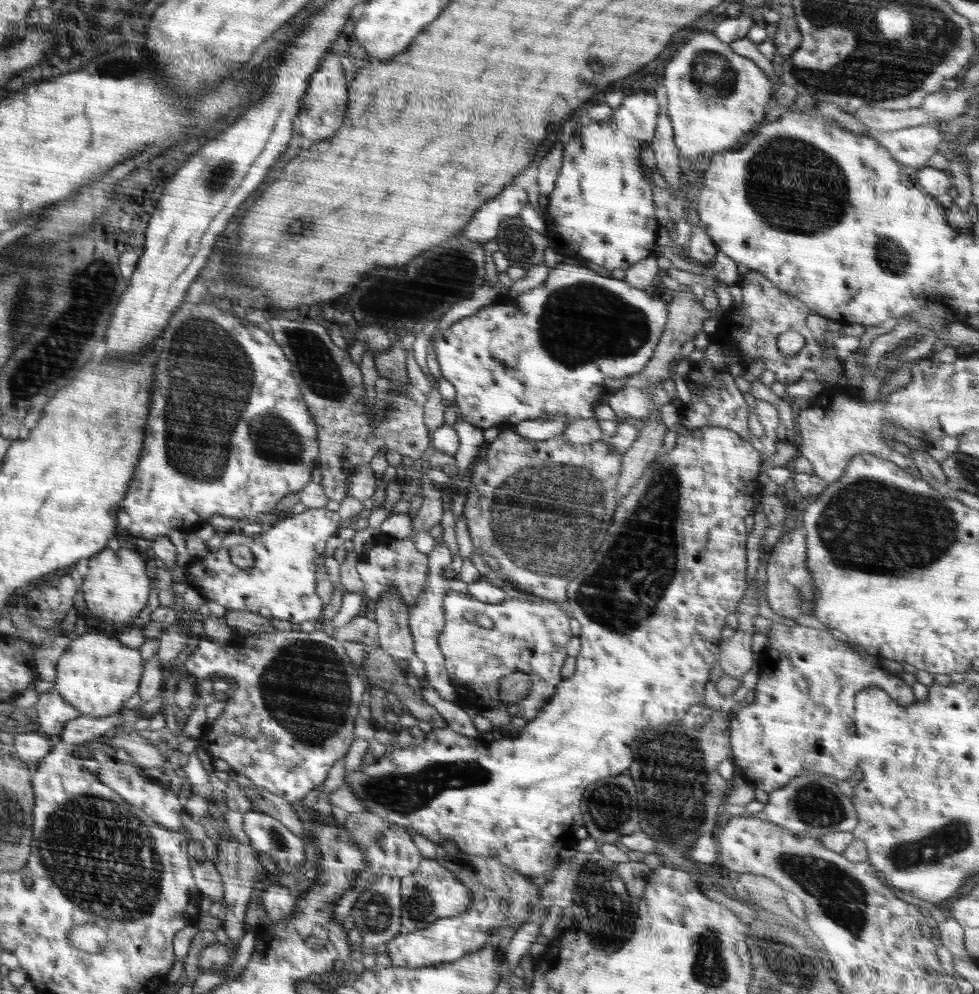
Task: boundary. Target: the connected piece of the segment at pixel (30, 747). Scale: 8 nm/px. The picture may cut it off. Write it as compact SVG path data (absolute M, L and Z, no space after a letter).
M30 728L25 733L16 733L14 748L17 757L24 761L28 766L34 768L40 764L41 760L51 751L53 746L52 738L44 736L36 728Z

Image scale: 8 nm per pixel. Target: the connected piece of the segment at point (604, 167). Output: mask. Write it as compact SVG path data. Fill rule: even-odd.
M654 91L652 92L640 92L640 94L632 94L628 98L624 98L622 104L618 108L612 109L612 117L606 119L606 121L591 121L588 126L580 126L576 128L573 134L572 141L564 145L562 166L560 168L560 173L558 174L554 191L548 195L548 205L546 206L543 217L545 222L545 234L549 239L550 246L556 249L558 256L563 257L574 257L579 258L581 261L590 261L598 266L604 266L610 271L620 268L620 270L626 270L630 268L633 264L648 258L648 256L654 256L656 253L656 239L658 236L659 229L661 228L660 223L656 219L656 206L654 203L654 192L646 181L645 174L642 170L642 162L640 161L640 146L650 142L654 138L656 132L656 119L658 119L658 114L660 112L660 105L658 100L656 100L656 95Z

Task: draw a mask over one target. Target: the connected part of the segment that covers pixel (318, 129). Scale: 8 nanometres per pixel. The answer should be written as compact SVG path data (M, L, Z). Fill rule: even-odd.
M330 56L324 64L320 64L322 68L317 69L311 74L307 92L304 92L302 103L296 118L300 120L301 126L296 130L299 131L302 138L308 138L310 144L316 144L320 140L330 138L344 122L346 116L346 104L348 102L348 94L346 92L346 80L340 68L340 62L336 56ZM330 92L340 92L340 94L330 94Z

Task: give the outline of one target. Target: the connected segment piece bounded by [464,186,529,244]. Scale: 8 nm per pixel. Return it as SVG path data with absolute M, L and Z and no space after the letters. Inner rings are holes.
M508 186L500 192L500 196L486 202L476 214L474 220L468 222L464 234L470 240L478 240L486 244L496 239L500 222L504 218L519 216L529 204L528 194L522 186Z

